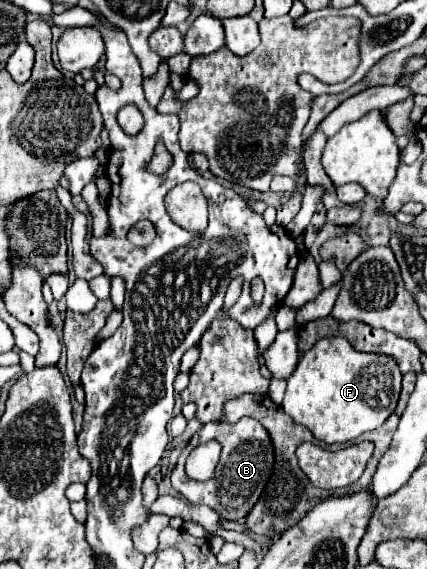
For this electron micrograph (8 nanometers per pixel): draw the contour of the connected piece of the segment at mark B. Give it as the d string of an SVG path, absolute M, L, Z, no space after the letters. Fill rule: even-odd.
M241 418L235 424L211 422L211 424L203 426L191 438L191 442L185 446L185 450L181 452L179 462L177 462L175 470L171 472L171 484L191 504L205 504L205 506L213 508L219 514L219 518L225 518L225 520L241 520L247 516L247 512L259 500L259 496L261 496L261 492L269 480L271 464L273 464L271 442L269 442L267 430L257 420ZM209 440L217 440L223 448L223 454L221 454L221 460L217 464L215 476L211 480L205 480L205 482L197 482L185 474L185 460L193 448L197 448L199 444L209 442Z

